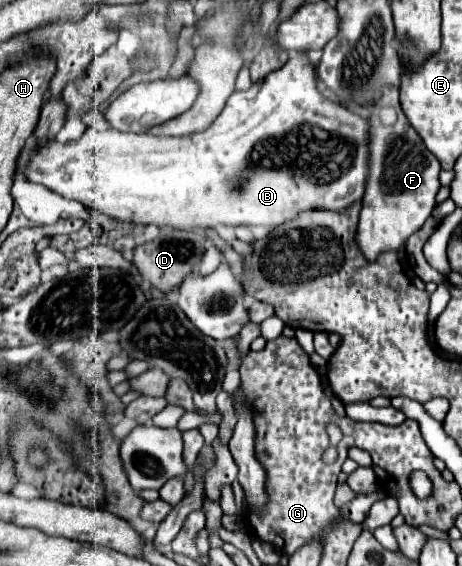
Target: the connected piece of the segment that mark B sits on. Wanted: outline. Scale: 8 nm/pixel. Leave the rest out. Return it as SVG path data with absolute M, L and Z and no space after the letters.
M300 55L300 57L292 57L286 63L284 69L274 71L272 75L268 75L268 79L262 79L260 83L252 83L252 87L248 91L236 91L234 95L230 95L222 113L202 133L180 137L180 139L164 139L164 137L154 137L154 135L148 135L148 133L136 135L136 133L120 133L116 129L96 131L94 127L90 127L90 129L86 129L82 139L76 141L76 143L62 145L58 141L52 141L52 143L38 147L38 149L32 149L30 159L28 159L26 167L22 169L22 175L28 181L42 183L48 189L60 193L62 197L80 201L88 209L104 213L104 215L118 219L118 221L132 221L132 223L142 223L142 225L150 225L150 223L152 225L168 225L168 227L174 227L174 229L192 229L192 227L208 229L208 227L214 227L218 223L222 223L222 225L272 225L272 227L276 227L276 225L280 225L288 219L294 219L300 211L308 211L308 209L342 211L344 207L362 199L364 187L366 187L366 181L368 181L368 167L370 167L370 121L366 117L352 113L350 109L346 109L340 103L332 103L332 101L324 99L322 93L316 89L314 69L310 67L306 55Z

